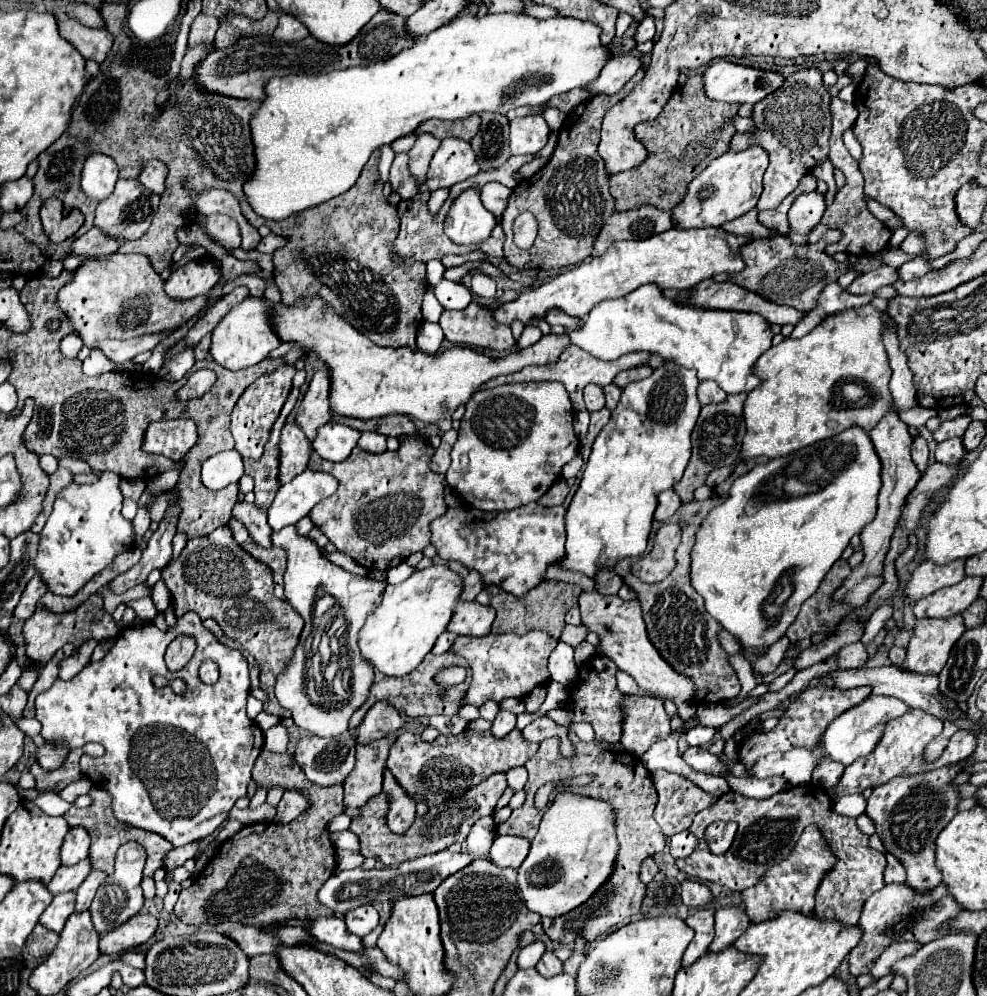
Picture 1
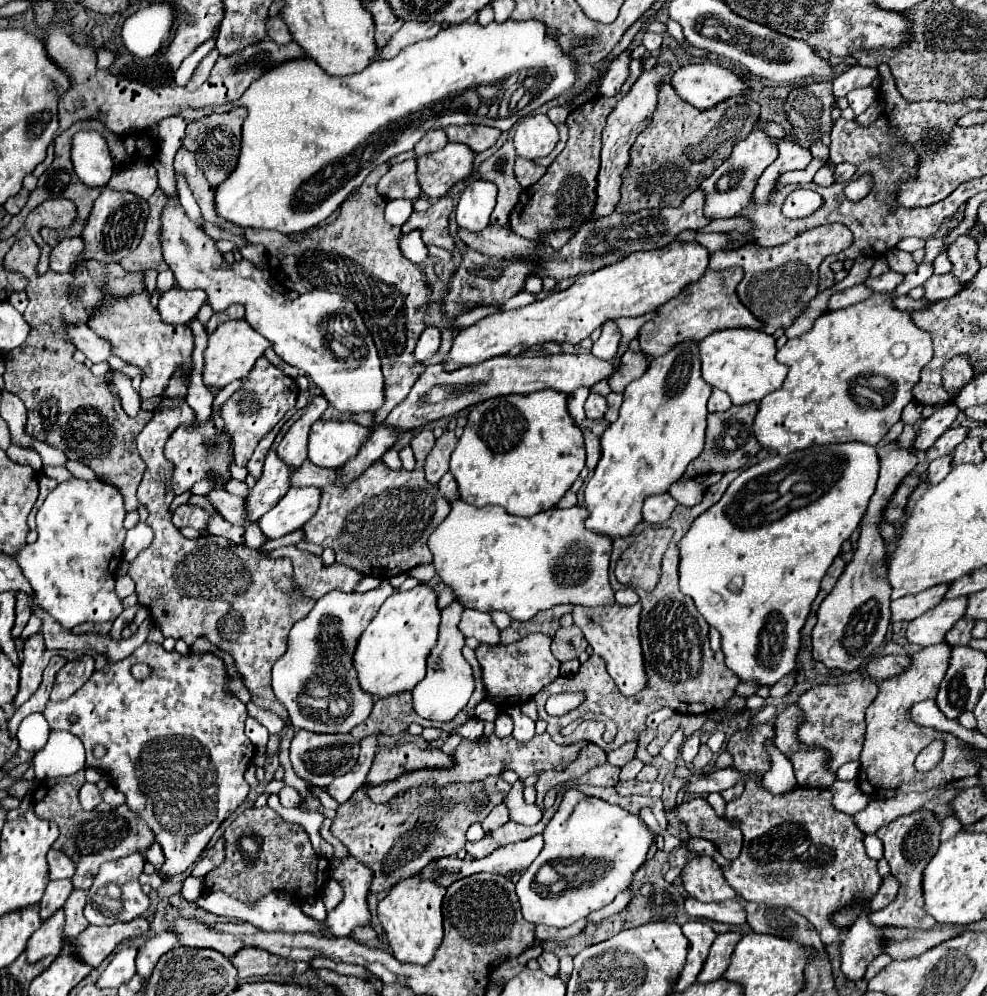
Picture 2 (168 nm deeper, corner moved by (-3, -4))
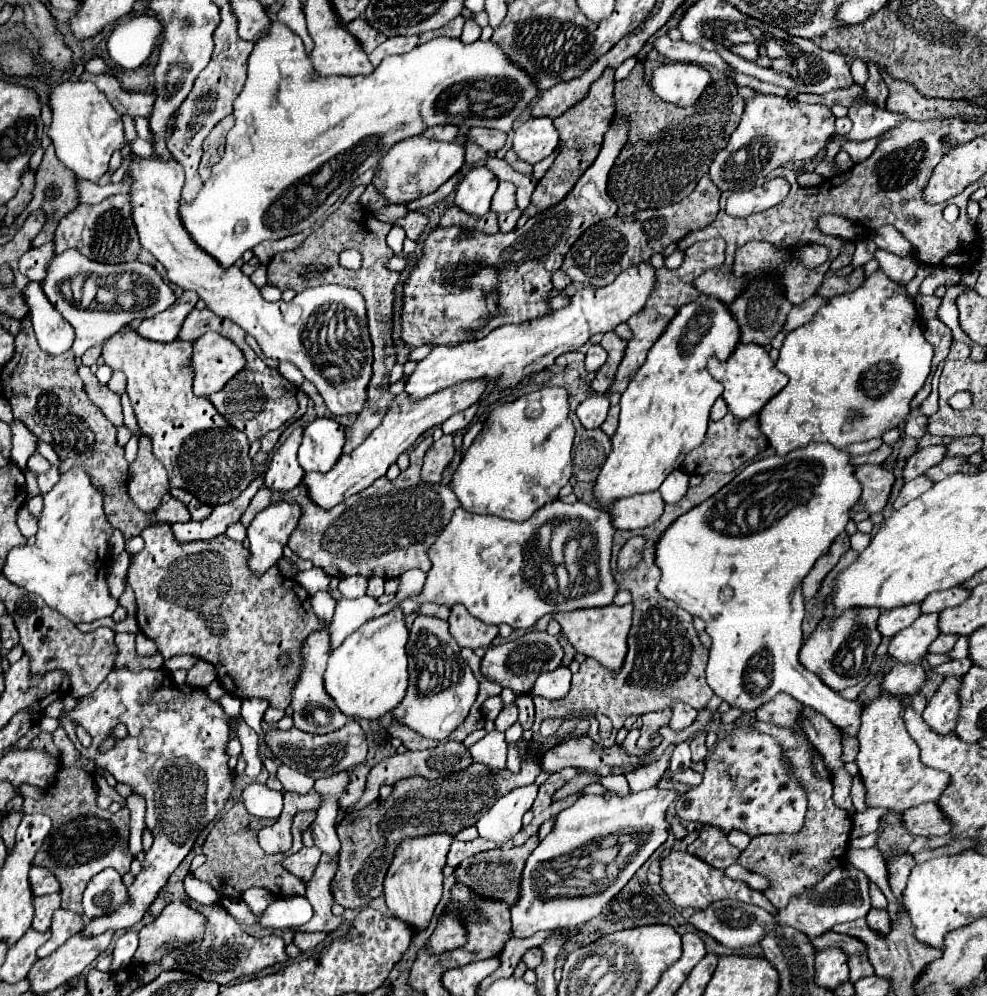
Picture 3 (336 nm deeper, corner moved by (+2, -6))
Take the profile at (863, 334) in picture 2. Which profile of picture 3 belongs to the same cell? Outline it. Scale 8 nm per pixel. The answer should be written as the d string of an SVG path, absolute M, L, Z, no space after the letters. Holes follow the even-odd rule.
M878 269L874 275L866 275L866 281L864 281L862 287L858 287L858 289L852 291L852 293L836 295L836 297L828 299L826 307L822 307L822 309L814 315L812 321L800 325L798 329L794 329L794 331L790 331L790 333L786 335L786 341L784 341L784 345L782 345L782 349L780 349L780 357L778 357L778 361L776 361L776 369L782 371L782 373L786 373L790 381L788 381L788 385L786 385L778 395L774 395L774 397L764 405L764 409L758 413L760 431L768 437L770 447L774 447L778 455L786 455L786 453L790 453L790 451L794 451L794 449L806 447L806 445L812 443L812 441L816 441L816 443L824 441L824 443L834 445L836 449L846 449L846 447L852 445L852 443L860 443L860 441L868 441L868 439L874 439L874 437L882 437L888 429L894 429L894 427L898 427L900 423L906 421L906 417L908 417L908 413L910 413L910 401L912 401L912 397L922 389L922 385L924 385L924 381L926 381L926 377L928 377L928 373L930 373L930 361L932 361L932 345L930 345L930 343L924 339L924 335L922 335L922 329L920 329L920 313L918 313L918 309L914 307L914 303L908 301L908 297L906 297L906 287L896 285L894 281L890 281L890 279Z

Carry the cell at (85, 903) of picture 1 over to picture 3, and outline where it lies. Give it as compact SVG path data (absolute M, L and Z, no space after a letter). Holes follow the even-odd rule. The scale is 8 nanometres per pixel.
M58 909L54 919L52 919L52 937L38 949L38 957L46 957L52 951L56 951L62 943L66 943L74 933L84 929L84 919L82 915L76 915L74 911L64 911Z

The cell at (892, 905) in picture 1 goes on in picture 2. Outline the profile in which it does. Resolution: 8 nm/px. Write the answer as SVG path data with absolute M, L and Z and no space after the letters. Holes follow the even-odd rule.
M865 911L841 937L841 971L847 979L861 979L869 961L881 953L879 933L881 929L869 921L869 911Z

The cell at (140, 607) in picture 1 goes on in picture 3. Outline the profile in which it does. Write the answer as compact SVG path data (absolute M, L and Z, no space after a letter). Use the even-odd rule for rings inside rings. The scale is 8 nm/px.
M72 467L64 475L60 475L60 481L44 495L44 511L38 519L36 541L26 547L14 547L6 557L2 573L18 587L40 595L52 609L60 611L60 615L64 615L72 623L92 623L102 617L112 617L114 609L118 607L118 601L110 595L106 585L106 569L112 561L108 553L112 531L114 527L104 515L102 493L90 483L90 477L80 467Z

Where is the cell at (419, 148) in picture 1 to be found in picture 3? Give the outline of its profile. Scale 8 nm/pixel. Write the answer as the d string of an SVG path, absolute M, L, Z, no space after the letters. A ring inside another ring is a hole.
M438 125L438 127L426 129L422 135L428 137L428 139L434 139L434 141L456 141L458 127L454 127L454 125Z

